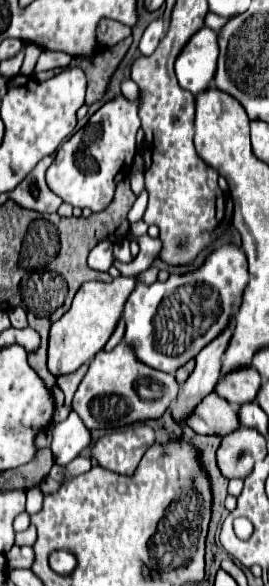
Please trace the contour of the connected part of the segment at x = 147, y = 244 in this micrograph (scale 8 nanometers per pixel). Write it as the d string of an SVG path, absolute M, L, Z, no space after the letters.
M141 236L137 238L139 242L139 254L133 262L129 264L121 264L121 262L115 262L115 266L121 270L123 276L137 276L139 272L147 270L151 266L151 262L159 256L159 250L161 250L161 242L159 238L151 238L151 236Z

